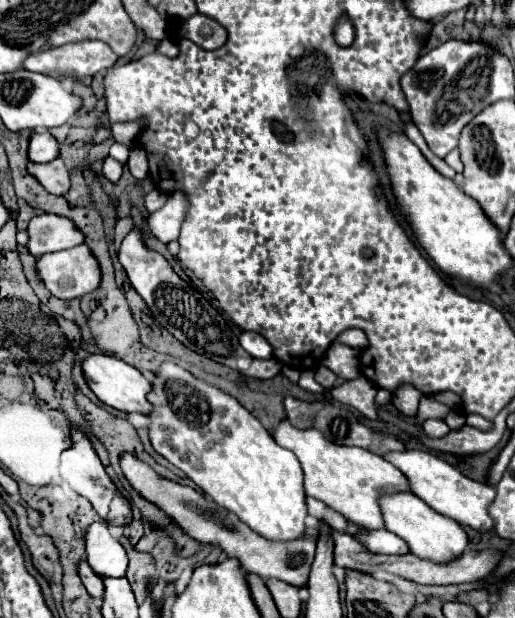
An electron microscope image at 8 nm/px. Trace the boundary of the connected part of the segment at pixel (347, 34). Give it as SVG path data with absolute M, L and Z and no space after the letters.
M341 16L341 20L337 22L337 28L333 28L333 36L335 36L337 44L349 46L353 42L353 24L349 24L349 20L345 20L345 16Z

